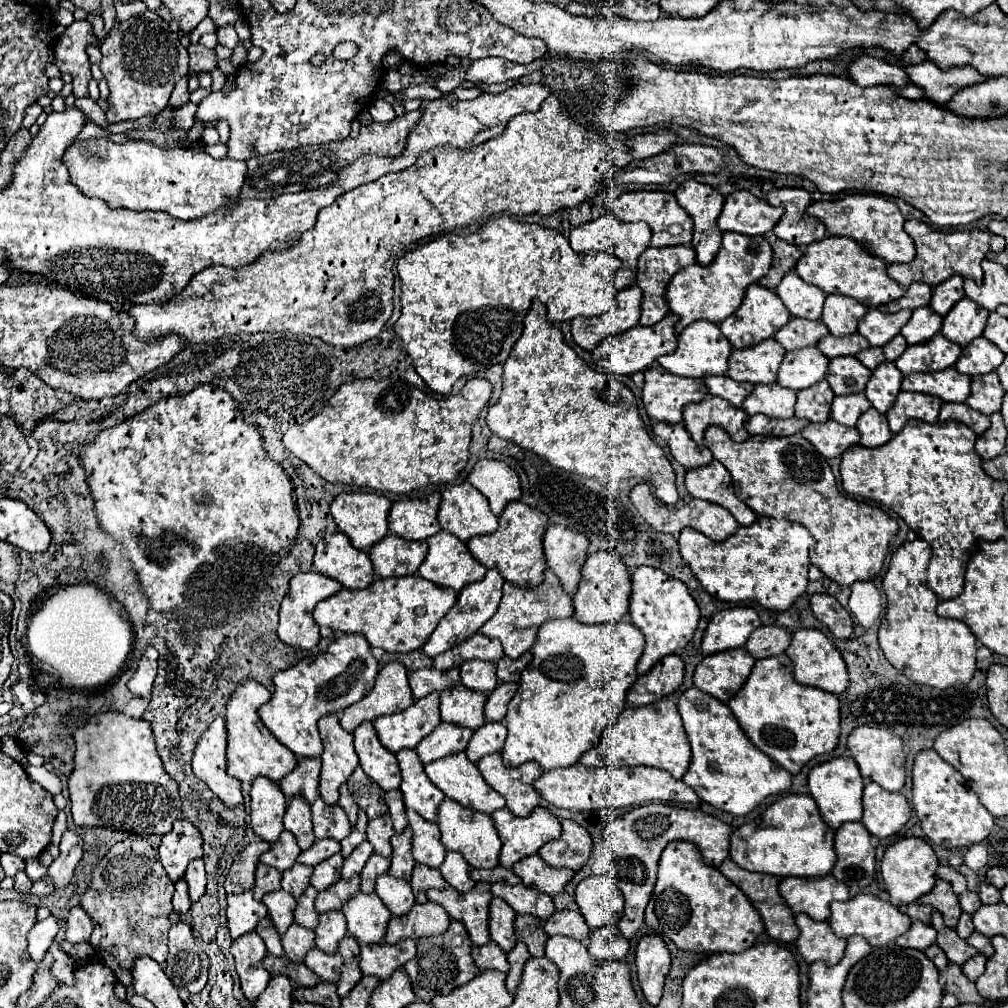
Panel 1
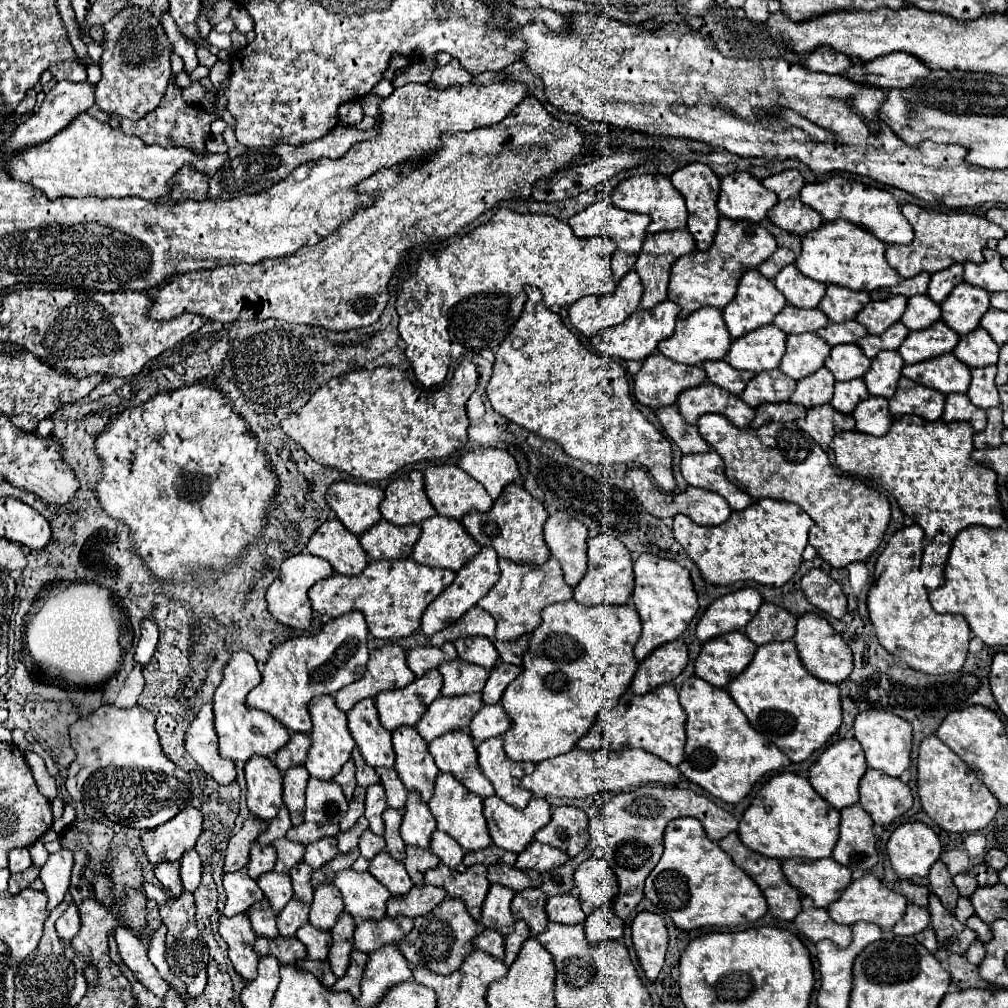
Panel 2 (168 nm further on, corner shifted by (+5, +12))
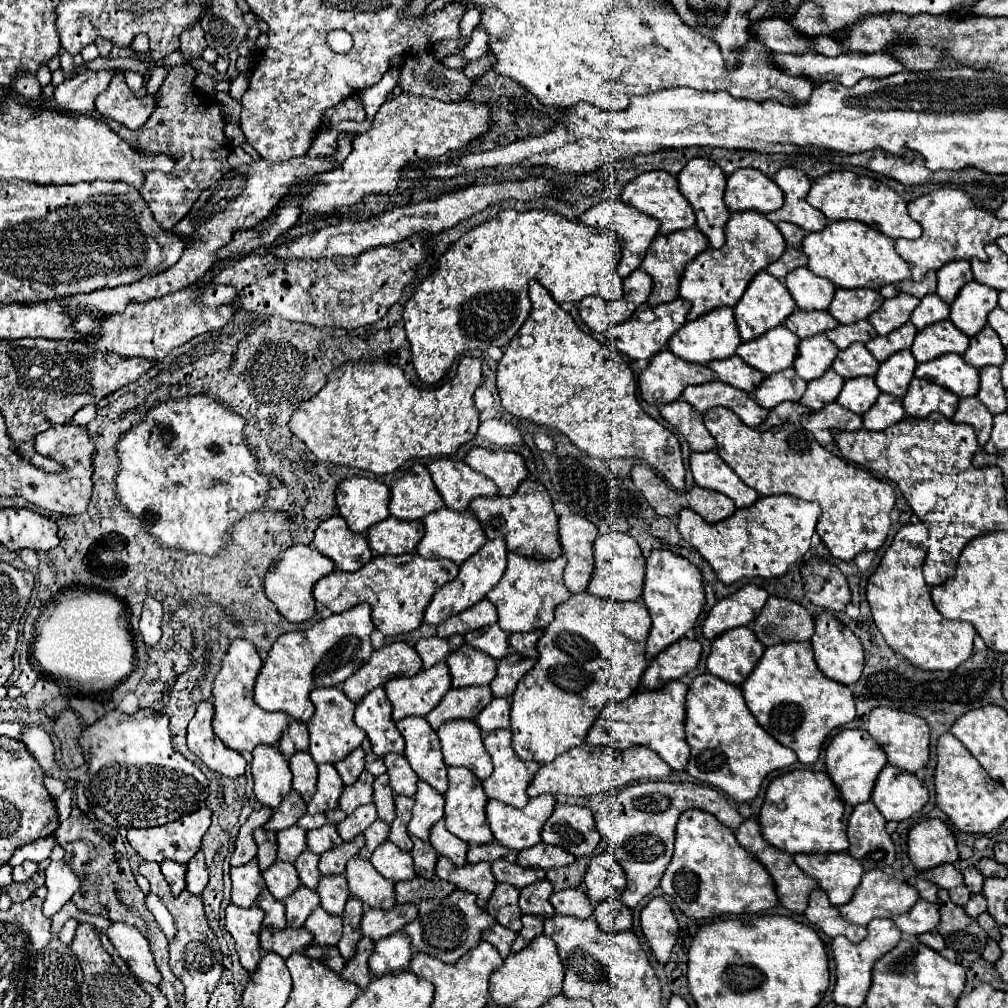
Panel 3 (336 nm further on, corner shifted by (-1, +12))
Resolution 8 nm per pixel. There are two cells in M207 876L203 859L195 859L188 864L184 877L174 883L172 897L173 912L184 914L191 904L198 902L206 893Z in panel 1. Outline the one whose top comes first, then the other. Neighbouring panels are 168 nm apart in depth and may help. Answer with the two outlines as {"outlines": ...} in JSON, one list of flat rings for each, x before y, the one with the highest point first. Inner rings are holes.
{"outlines":[[[195,859,188,864,184,879,188,884,189,898,192,903,198,902,206,893,207,876,203,859]],[[180,878,174,883,175,892,172,897,173,912,184,914,190,910,192,901,189,898,189,889,186,879]]]}

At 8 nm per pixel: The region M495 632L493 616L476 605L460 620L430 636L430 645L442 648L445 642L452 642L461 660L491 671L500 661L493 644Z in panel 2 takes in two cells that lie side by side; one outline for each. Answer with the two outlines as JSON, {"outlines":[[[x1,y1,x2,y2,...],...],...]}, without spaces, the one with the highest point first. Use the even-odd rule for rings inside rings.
{"outlines":[[[474,606,466,614,461,616,460,620,452,622,450,626,430,636,430,645,442,648,445,642,459,640,459,638,470,636,481,636,491,641,495,639,496,622,489,612]],[[481,636,459,638,454,643,458,657,469,664,491,671,500,661,493,641]]]}

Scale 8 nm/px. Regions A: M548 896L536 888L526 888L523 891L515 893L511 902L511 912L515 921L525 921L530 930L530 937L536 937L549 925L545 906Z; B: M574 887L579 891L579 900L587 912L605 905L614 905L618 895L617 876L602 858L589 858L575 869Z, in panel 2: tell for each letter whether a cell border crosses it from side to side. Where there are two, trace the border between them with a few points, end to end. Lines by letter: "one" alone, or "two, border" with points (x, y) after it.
A: one
B: one

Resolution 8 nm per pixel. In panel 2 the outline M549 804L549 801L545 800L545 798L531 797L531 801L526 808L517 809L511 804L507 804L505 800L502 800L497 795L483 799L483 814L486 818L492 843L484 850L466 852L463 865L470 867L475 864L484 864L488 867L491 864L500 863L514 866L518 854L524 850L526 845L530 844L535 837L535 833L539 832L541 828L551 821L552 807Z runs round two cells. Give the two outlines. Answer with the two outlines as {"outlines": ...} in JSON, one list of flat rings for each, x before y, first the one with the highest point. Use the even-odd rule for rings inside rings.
{"outlines":[[[497,795,483,799,483,814,486,818,492,844,497,845,502,850,516,854,521,853,526,845,534,839,535,833,551,821,552,807,549,804,549,801,545,798,531,797,531,801,526,808,517,809]],[[492,844,484,850,477,850,477,852,466,852,463,858,463,865,465,867,474,866,475,864,484,864,486,867,491,864,508,864,514,866,517,861,518,854,502,850,497,845]]]}

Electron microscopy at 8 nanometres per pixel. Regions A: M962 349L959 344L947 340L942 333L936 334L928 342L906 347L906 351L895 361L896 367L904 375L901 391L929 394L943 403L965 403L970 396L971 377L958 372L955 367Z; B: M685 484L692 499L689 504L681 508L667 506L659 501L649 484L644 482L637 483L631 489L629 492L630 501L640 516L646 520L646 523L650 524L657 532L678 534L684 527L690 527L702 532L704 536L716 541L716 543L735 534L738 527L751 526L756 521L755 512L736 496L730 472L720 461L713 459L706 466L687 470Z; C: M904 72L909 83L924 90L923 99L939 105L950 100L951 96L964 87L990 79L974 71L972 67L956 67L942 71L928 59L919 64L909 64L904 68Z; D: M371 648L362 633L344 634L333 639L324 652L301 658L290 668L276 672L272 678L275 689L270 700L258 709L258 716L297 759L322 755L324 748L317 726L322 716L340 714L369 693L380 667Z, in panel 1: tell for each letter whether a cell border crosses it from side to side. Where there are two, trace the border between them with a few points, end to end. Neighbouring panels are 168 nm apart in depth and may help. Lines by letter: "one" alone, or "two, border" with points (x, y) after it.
A: two, border (954, 367), (946, 367), (937, 371), (914, 371), (904, 376)
B: two, border (692, 498), (706, 499), (721, 505), (733, 516), (739, 526)
C: one
D: one

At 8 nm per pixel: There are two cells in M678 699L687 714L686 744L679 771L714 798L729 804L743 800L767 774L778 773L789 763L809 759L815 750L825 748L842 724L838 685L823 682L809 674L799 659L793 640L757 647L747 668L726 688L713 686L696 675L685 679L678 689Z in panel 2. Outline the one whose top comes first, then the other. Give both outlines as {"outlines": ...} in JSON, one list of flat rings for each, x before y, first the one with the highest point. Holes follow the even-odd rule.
{"outlines":[[[793,640,771,642,757,647,747,668,726,687,733,701,747,717,749,725,773,745,777,746,791,763,809,759,817,749,825,748,842,724,842,707,838,685,815,678,803,666]],[[694,675,684,680,678,689,678,699,687,714,686,744,679,771,714,798,737,804,762,777,778,773,791,763,777,746,749,725,726,688,713,686]]]}

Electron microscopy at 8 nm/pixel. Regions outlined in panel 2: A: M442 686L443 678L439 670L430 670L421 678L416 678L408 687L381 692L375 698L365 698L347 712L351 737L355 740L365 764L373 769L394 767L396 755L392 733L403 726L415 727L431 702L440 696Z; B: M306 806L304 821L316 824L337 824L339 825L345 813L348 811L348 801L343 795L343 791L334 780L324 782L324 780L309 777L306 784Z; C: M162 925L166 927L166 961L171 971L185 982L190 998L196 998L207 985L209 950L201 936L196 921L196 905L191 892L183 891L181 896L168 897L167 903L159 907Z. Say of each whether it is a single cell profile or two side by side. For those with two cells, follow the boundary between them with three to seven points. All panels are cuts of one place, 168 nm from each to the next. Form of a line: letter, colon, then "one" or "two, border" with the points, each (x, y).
A: two, border (374, 698), (379, 722), (392, 732)
B: one
C: one

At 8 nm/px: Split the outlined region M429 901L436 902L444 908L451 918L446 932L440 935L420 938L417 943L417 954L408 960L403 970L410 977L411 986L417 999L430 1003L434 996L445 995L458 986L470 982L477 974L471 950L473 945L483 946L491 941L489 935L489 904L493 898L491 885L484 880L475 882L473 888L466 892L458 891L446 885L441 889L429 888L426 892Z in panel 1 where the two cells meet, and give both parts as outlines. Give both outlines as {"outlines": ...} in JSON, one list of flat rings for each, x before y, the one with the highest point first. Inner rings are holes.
{"outlines":[[[475,882,473,888,466,892,449,885,441,889,429,888,426,897,442,906,451,920,464,924,473,945,483,946,491,941,489,904,493,894,489,882]],[[451,920,448,929,443,934,423,937,416,943,417,954,404,964,403,970,410,977,414,995,423,1002,430,1003,434,996,448,994,458,986,467,984,479,974,471,955,472,940,464,924,459,920]]]}

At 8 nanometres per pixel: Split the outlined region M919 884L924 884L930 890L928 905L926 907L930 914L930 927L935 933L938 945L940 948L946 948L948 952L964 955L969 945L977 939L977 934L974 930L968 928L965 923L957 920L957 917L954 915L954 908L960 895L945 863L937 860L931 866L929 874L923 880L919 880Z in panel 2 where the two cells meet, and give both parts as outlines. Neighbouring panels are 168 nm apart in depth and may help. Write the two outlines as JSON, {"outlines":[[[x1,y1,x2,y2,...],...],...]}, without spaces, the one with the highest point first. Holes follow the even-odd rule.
{"outlines":[[[937,860,931,866,929,874,923,880,919,880,919,884,927,886,930,893,938,896,945,909,949,909,951,913,954,913,954,908,960,895,945,863]],[[930,893,926,907,930,914,930,927,935,933,940,948,964,955,969,945,977,939,974,930,957,920,949,909,945,909,936,894]]]}

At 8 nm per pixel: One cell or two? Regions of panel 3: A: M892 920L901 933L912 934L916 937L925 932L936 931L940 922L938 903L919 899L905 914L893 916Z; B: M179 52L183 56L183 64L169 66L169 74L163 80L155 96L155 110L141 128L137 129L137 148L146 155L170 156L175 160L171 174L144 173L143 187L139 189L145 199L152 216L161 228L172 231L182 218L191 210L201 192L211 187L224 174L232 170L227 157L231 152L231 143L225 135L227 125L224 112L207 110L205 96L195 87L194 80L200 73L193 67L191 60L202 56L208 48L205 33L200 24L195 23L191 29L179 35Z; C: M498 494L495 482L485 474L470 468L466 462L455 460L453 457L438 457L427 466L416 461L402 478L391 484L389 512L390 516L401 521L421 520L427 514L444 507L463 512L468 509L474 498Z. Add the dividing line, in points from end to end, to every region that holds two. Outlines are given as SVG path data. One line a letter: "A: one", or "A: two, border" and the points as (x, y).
A: one
B: one
C: two, border (426, 466), (434, 486), (445, 506)

